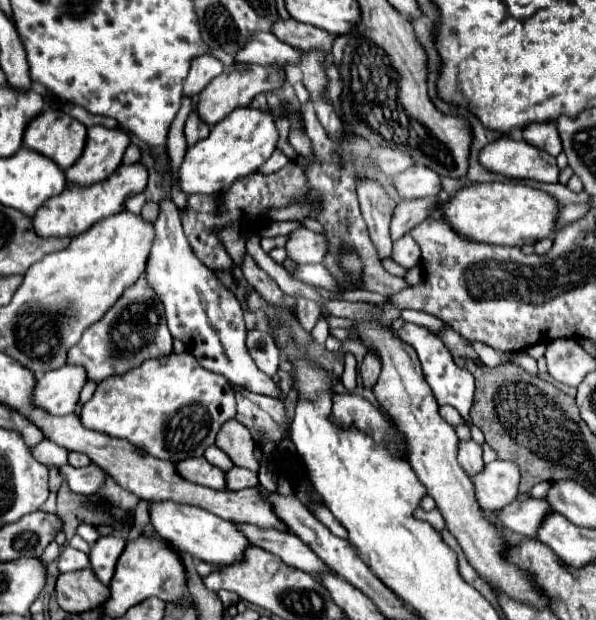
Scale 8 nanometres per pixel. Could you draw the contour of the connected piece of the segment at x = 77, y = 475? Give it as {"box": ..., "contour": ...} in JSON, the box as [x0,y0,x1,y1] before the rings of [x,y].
{"box":[60,463,108,495],"contour":[[[94,463],[88,467],[82,467],[82,469],[76,469],[72,465],[62,465],[60,471],[66,477],[70,489],[74,493],[82,493],[82,495],[94,495],[98,489],[102,489],[102,485],[108,479],[108,475]]]}

